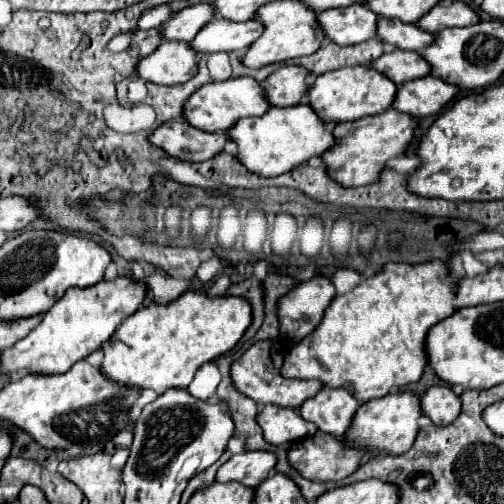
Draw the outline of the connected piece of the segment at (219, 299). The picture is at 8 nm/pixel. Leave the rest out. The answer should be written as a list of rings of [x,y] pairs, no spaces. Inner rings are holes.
[[[187,290],[169,306],[151,302],[129,316],[101,346],[105,350],[101,370],[115,382],[153,388],[157,394],[163,394],[167,388],[187,388],[199,366],[229,352],[251,322],[251,306],[245,298]]]

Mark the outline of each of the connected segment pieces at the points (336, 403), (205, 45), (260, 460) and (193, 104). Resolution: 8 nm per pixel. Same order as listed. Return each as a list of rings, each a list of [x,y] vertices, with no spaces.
[[[327,386],[313,398],[309,398],[303,406],[301,406],[301,416],[313,424],[317,424],[317,428],[321,432],[333,434],[333,436],[343,436],[345,430],[349,430],[351,422],[353,422],[353,414],[357,412],[361,404],[349,394],[349,390],[329,390]]]
[[[213,18],[199,30],[191,46],[203,54],[239,52],[249,48],[261,36],[261,30],[265,30],[265,26],[257,20],[225,22],[225,18]]]
[[[247,450],[231,456],[217,472],[217,482],[237,480],[245,486],[257,488],[275,468],[277,456],[267,450]]]
[[[249,76],[241,78],[229,78],[223,82],[211,82],[201,86],[201,90],[193,92],[191,98],[185,102],[185,120],[207,132],[225,132],[237,118],[247,118],[247,116],[261,116],[269,110],[269,102],[265,102],[265,94],[261,94],[261,84]]]

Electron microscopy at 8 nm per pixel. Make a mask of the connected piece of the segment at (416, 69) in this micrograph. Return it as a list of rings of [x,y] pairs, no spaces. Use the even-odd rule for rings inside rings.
[[[395,50],[389,54],[383,54],[373,62],[373,68],[379,70],[381,74],[389,76],[397,86],[409,80],[417,80],[421,76],[429,74],[429,66],[425,58],[421,58],[419,52],[411,50]]]

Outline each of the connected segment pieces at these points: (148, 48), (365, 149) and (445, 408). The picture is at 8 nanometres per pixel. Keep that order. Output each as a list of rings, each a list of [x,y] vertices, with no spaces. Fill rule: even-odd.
[[[159,28],[137,30],[131,40],[131,46],[137,46],[141,50],[141,56],[149,56],[153,50],[157,50],[159,44],[161,44],[161,30]]]
[[[385,110],[375,116],[359,118],[357,122],[341,122],[333,128],[335,134],[335,146],[329,148],[323,154],[323,160],[327,164],[329,176],[337,180],[341,186],[367,186],[373,182],[379,182],[379,176],[387,164],[387,160],[397,158],[407,152],[415,138],[415,128],[419,126],[419,120],[411,114],[401,114],[399,110]]]
[[[433,386],[423,394],[421,408],[433,424],[447,426],[459,418],[461,398],[449,386]]]

